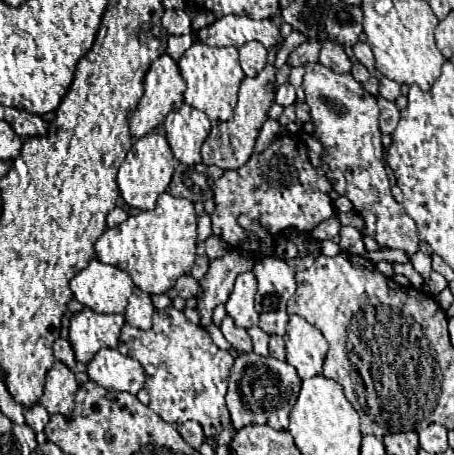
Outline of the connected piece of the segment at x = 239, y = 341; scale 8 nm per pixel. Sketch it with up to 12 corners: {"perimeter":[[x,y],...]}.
{"perimeter":[[229,316],[221,332],[237,352],[251,352],[247,330],[237,328]]}

